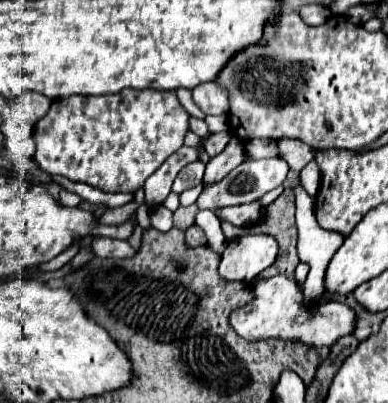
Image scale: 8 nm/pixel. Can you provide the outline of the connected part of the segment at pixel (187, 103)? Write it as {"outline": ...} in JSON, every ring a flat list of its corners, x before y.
{"outline":[[179,88,176,90,176,94,181,105,183,105,191,117,197,117,197,119,205,119,205,113,201,113,201,109,195,105,192,99,191,90]]}

